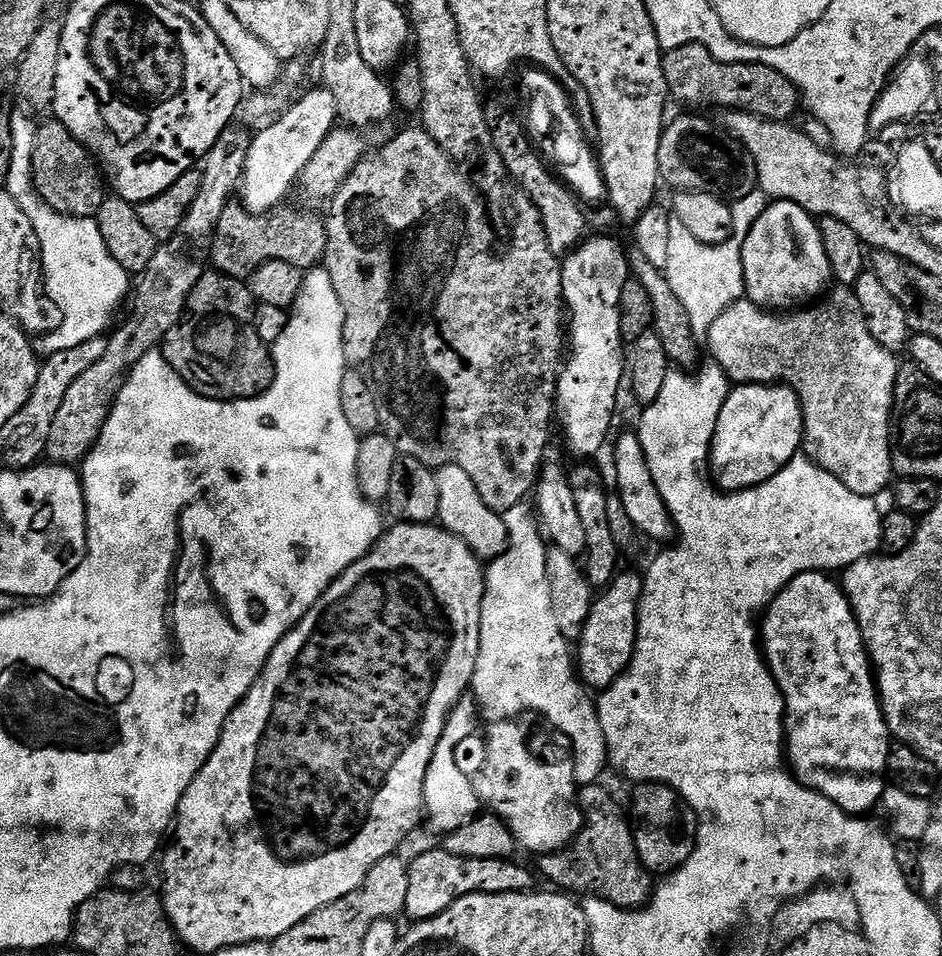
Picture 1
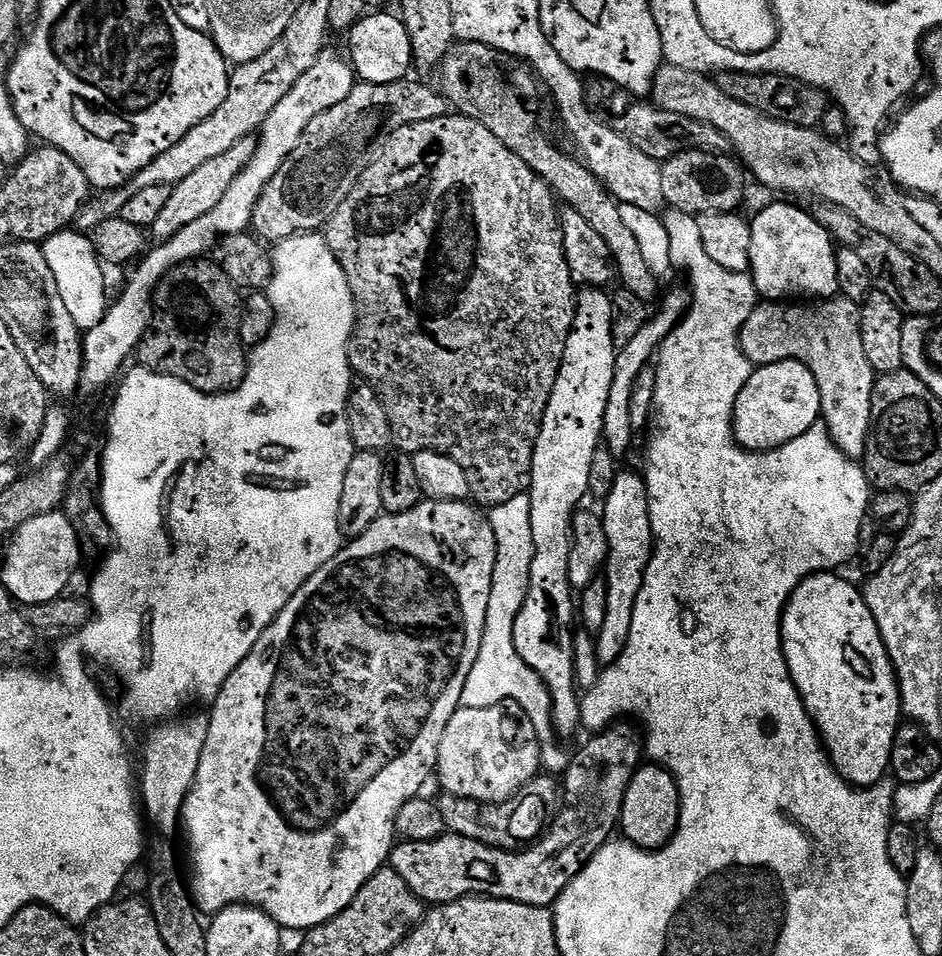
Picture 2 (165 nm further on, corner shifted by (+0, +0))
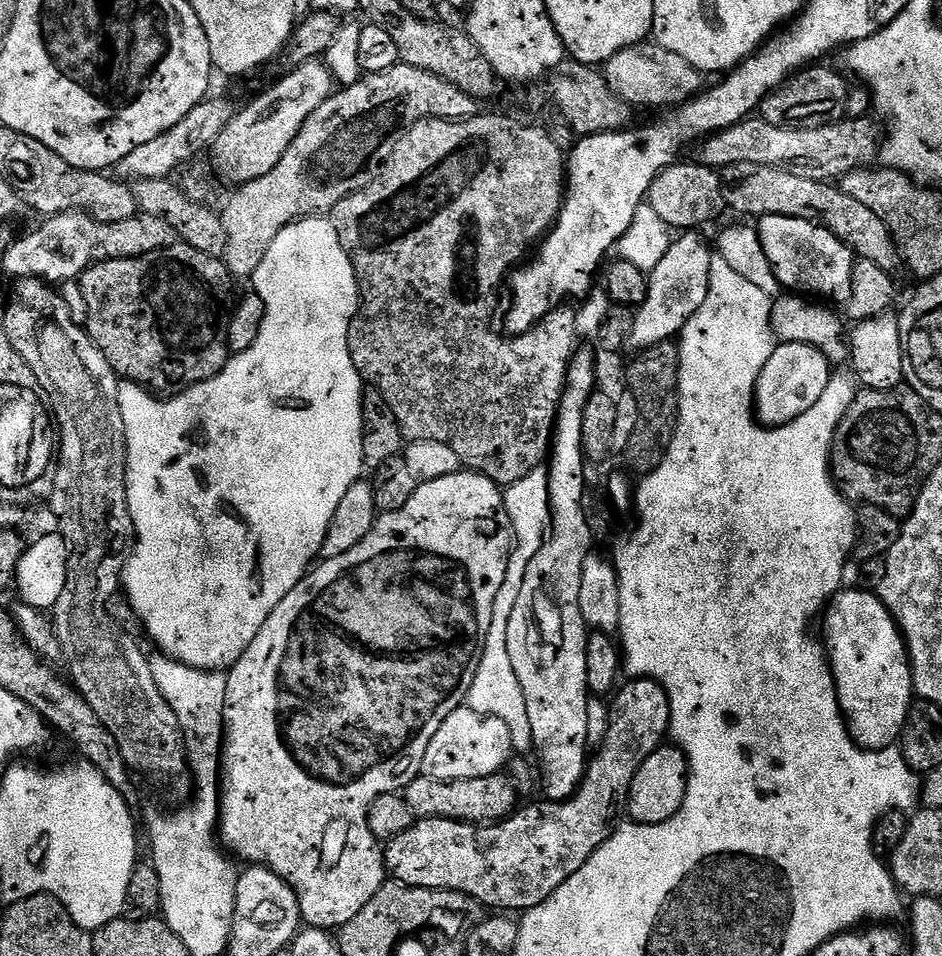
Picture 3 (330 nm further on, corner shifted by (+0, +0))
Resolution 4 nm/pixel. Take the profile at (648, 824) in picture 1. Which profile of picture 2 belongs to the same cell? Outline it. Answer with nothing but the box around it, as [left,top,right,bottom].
[619,762,680,850]

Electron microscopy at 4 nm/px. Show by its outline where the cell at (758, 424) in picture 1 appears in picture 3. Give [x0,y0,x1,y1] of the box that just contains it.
[754,343,833,428]

